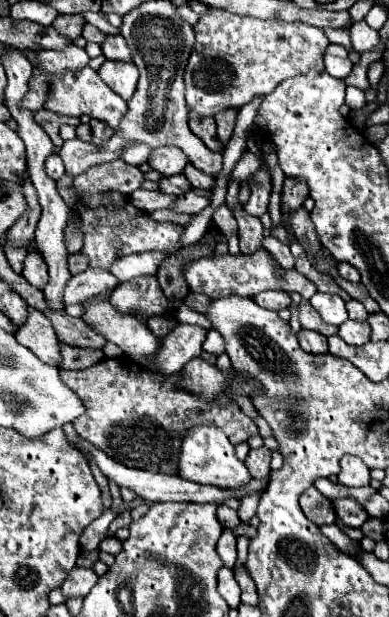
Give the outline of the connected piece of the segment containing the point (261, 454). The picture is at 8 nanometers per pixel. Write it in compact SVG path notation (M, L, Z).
M264 446L250 450L244 464L246 464L252 478L256 478L256 480L268 478L268 474L270 474L270 450Z

